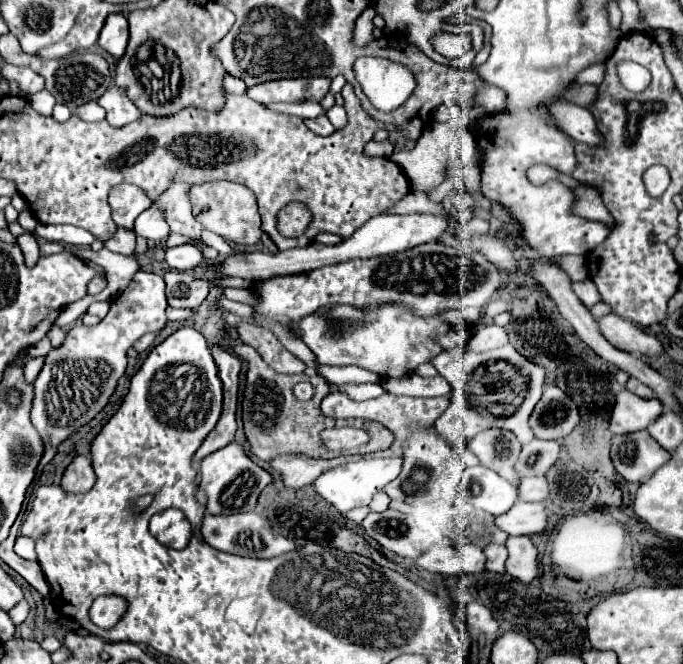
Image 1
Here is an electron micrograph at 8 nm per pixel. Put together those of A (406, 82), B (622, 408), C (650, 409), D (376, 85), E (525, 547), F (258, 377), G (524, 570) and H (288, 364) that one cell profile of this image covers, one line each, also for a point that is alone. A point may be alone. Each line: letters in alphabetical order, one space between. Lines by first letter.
A D
B C
E G
F
H

